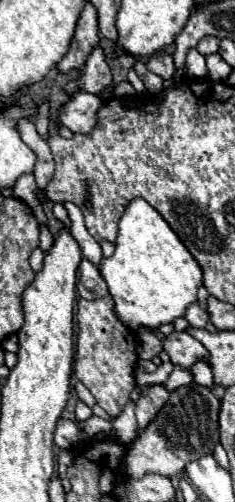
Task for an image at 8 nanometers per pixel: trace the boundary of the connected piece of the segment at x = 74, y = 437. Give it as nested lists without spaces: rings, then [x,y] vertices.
[[[60,418],[54,430],[54,442],[58,448],[74,448],[80,442],[80,428],[76,426],[74,420],[64,420]]]

